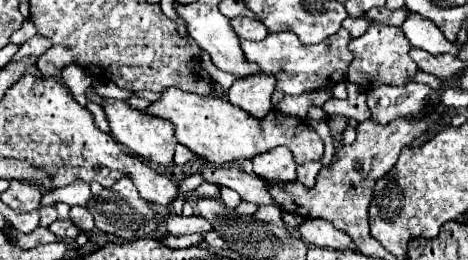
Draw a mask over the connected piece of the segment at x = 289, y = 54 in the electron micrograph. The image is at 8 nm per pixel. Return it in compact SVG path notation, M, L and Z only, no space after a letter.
M340 29L336 35L316 45L300 43L294 33L270 33L264 41L258 43L242 41L242 49L248 61L258 63L264 73L270 73L278 79L276 89L284 91L286 95L300 95L318 89L332 89L338 81L346 79L348 65L354 59L354 53L348 49L350 41L352 37L346 29Z

